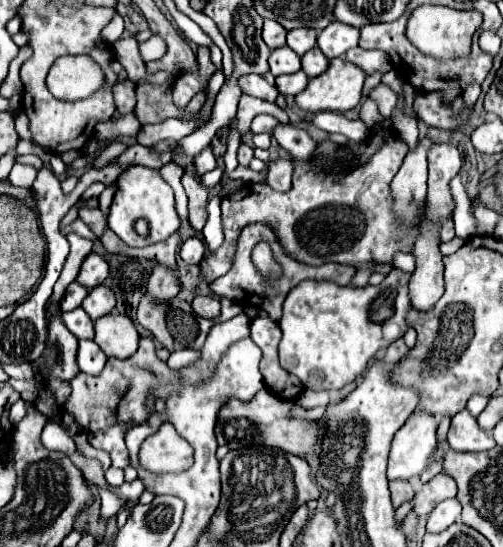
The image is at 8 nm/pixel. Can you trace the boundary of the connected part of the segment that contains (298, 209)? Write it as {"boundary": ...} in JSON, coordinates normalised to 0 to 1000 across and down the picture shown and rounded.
{"boundary":[[[777,241],[777,245],[765,249],[765,263],[726,300],[718,300],[706,314],[694,314],[686,325],[662,329],[654,322],[638,322],[634,314],[614,311],[614,296],[583,293],[586,314],[583,314],[583,344],[575,351],[547,351],[539,340],[491,336],[479,347],[447,358],[443,369],[439,369],[447,442],[431,461],[416,464],[412,475],[404,475],[396,483],[400,505],[412,516],[423,516],[427,508],[455,497],[455,490],[463,486],[463,472],[467,472],[471,431],[475,431],[479,417],[499,410],[499,406],[535,410],[543,417],[543,424],[555,431],[555,442],[563,446],[567,461],[575,468],[586,468],[586,475],[618,483],[618,486],[638,486],[638,483],[650,483],[650,479],[706,486],[706,479],[718,483],[718,479],[734,479],[734,475],[753,479],[753,483],[781,483],[781,468],[789,461],[809,461],[809,464],[821,461],[825,439],[837,428],[837,413],[841,413],[841,402],[845,402],[845,377],[833,384],[833,391],[825,395],[825,402],[809,417],[797,417],[793,399],[781,388],[785,362],[777,355],[777,329],[789,318],[789,311],[797,303],[797,289],[807,285],[811,274],[805,256],[789,241]]]}

